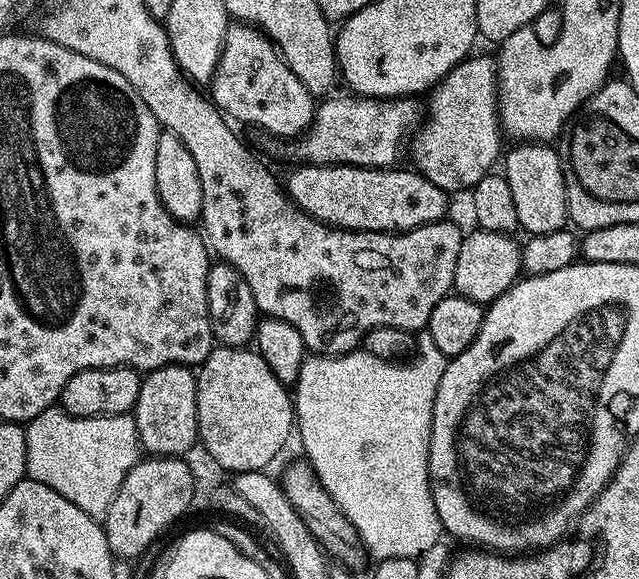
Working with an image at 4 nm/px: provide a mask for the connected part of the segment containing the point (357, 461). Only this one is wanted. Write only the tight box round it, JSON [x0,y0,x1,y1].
[291,331,447,562]

